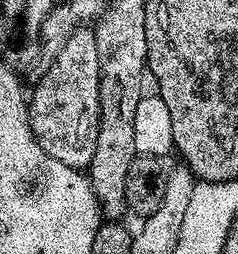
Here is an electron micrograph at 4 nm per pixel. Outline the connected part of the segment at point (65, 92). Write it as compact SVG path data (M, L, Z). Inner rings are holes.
M88 29L73 30L53 59L48 72L30 91L28 127L36 144L54 161L87 169L94 157L94 145L98 145L100 125L100 66L95 34Z

